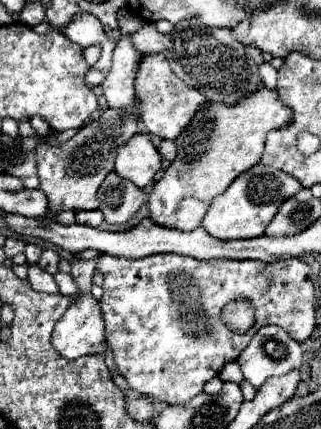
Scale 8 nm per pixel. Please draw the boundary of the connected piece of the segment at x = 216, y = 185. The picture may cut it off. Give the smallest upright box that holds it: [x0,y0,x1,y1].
[149,87,291,231]

